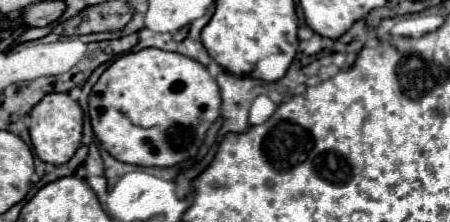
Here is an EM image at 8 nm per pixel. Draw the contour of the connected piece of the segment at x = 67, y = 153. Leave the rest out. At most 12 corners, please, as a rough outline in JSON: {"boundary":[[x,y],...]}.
{"boundary":[[68,94],[30,112],[34,152],[66,164],[82,146],[84,112]]}

